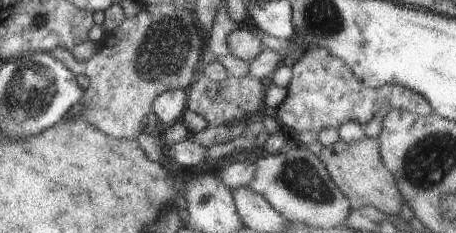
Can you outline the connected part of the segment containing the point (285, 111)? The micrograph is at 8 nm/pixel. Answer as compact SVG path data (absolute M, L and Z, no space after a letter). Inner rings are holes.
M321 47L303 48L302 56L290 69L287 95L270 115L279 125L289 127L294 136L303 131L315 131L318 134L321 129L327 127L337 129L343 121L353 121L364 126L382 106L388 106L390 110L403 109L419 117L425 117L432 112L422 95L401 85L382 85L376 88L363 85L351 75L349 67L341 59L333 57L331 53L327 53L327 49Z

